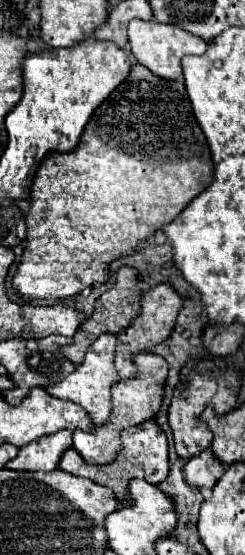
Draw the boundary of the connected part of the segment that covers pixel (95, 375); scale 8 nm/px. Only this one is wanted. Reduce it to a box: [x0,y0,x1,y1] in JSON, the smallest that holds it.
[44,335,120,425]

